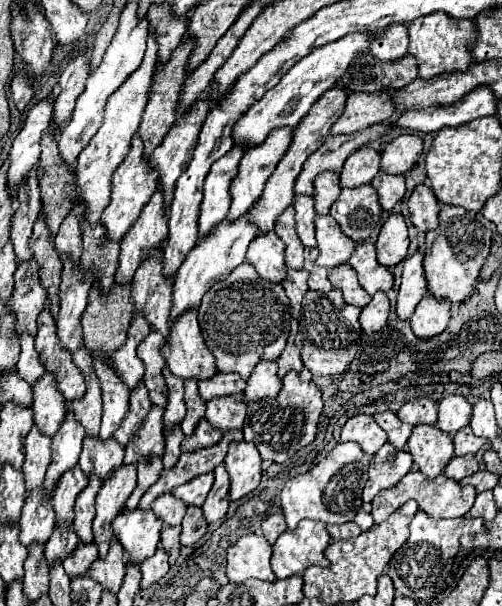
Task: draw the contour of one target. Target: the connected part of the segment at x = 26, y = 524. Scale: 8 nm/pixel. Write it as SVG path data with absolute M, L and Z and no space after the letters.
M43 488L29 494L19 520L19 540L23 546L33 542L45 544L55 528L55 514L49 502L43 502Z

